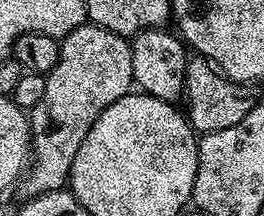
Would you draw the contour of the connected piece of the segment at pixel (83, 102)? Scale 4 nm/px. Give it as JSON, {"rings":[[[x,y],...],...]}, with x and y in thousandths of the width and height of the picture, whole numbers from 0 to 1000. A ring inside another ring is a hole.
{"rings":[[[341,102],[292,120],[292,139],[223,185],[216,306],[174,338],[174,361],[170,440],[110,519],[125,736],[80,833],[80,870],[102,884],[106,912],[148,907],[159,889],[220,889],[258,847],[277,731],[292,694],[307,694],[307,657],[322,657],[322,620],[337,620],[352,565],[367,565],[367,546],[413,486],[500,421],[504,250],[485,171],[447,167],[428,157],[428,139],[398,139]]]}

